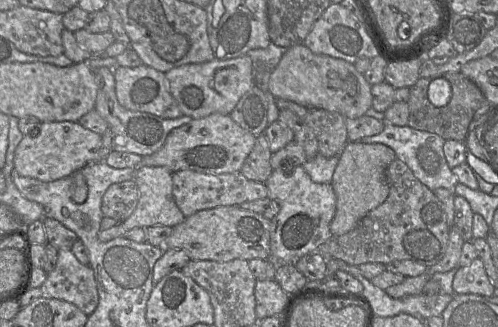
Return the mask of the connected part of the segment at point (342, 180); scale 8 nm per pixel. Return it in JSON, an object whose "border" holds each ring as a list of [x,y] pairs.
{"border":[[[347,143],[340,154],[331,182],[337,199],[336,213],[330,224],[332,235],[350,232],[371,210],[387,199],[390,188],[386,170],[396,158],[394,150],[384,144]]]}

